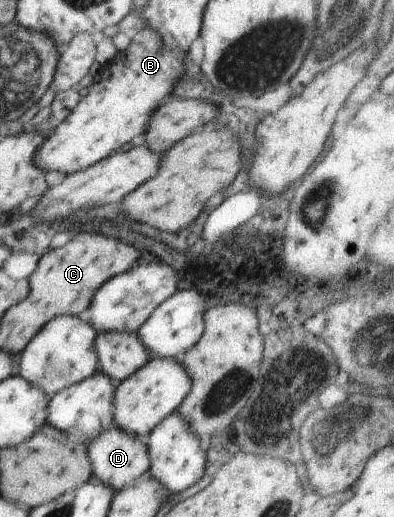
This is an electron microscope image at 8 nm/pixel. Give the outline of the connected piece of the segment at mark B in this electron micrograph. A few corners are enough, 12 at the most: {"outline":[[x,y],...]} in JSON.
{"outline":[[146,28],[36,149],[68,175],[148,131],[186,69]]}

